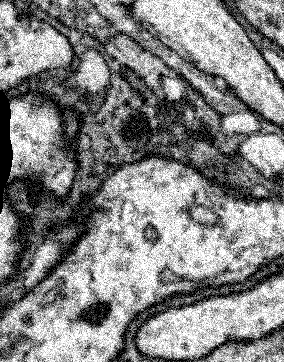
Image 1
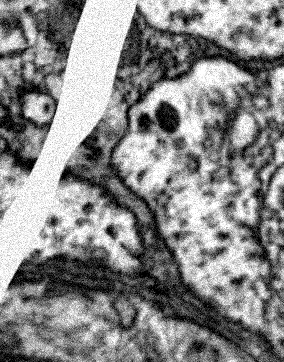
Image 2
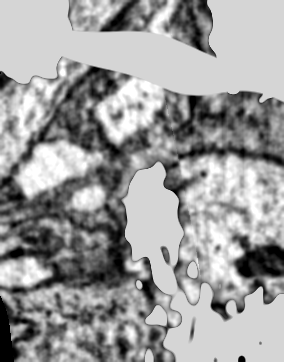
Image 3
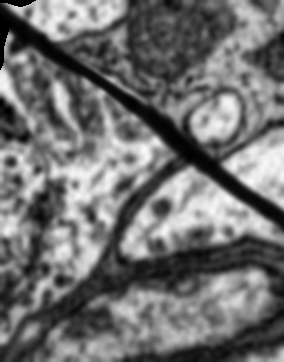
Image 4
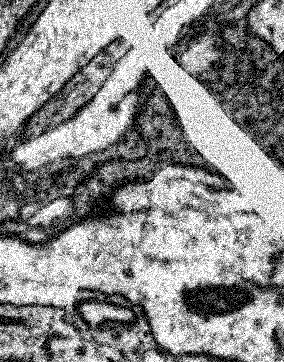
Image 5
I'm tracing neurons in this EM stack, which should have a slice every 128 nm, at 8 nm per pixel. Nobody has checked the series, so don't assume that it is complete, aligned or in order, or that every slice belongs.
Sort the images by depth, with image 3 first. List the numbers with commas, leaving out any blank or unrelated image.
3, 5, 1, 2, 4

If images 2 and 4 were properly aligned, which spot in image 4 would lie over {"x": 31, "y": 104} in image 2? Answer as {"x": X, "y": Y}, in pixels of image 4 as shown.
{"x": 207, "y": 129}

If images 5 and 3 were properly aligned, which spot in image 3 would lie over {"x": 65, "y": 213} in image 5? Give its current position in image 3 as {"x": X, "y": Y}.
{"x": 98, "y": 201}

